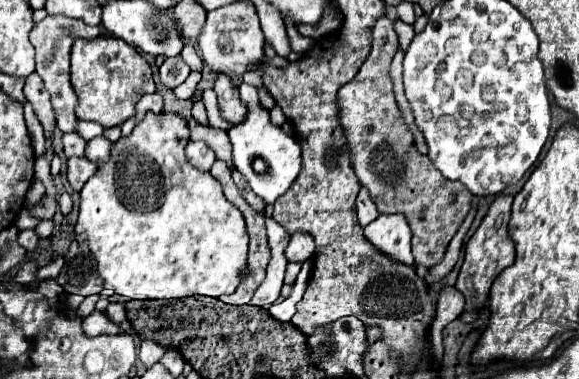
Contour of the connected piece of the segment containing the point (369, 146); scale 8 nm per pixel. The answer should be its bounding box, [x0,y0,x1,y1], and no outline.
[338,17,472,267]

